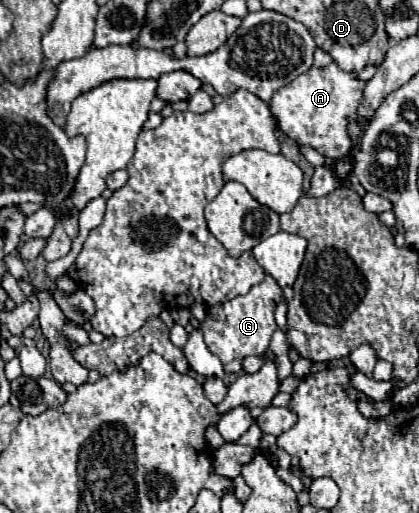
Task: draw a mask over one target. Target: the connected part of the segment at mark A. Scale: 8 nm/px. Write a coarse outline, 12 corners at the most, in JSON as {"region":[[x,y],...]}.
{"region":[[334,61],[270,99],[278,129],[328,159],[356,143],[366,81]]}

